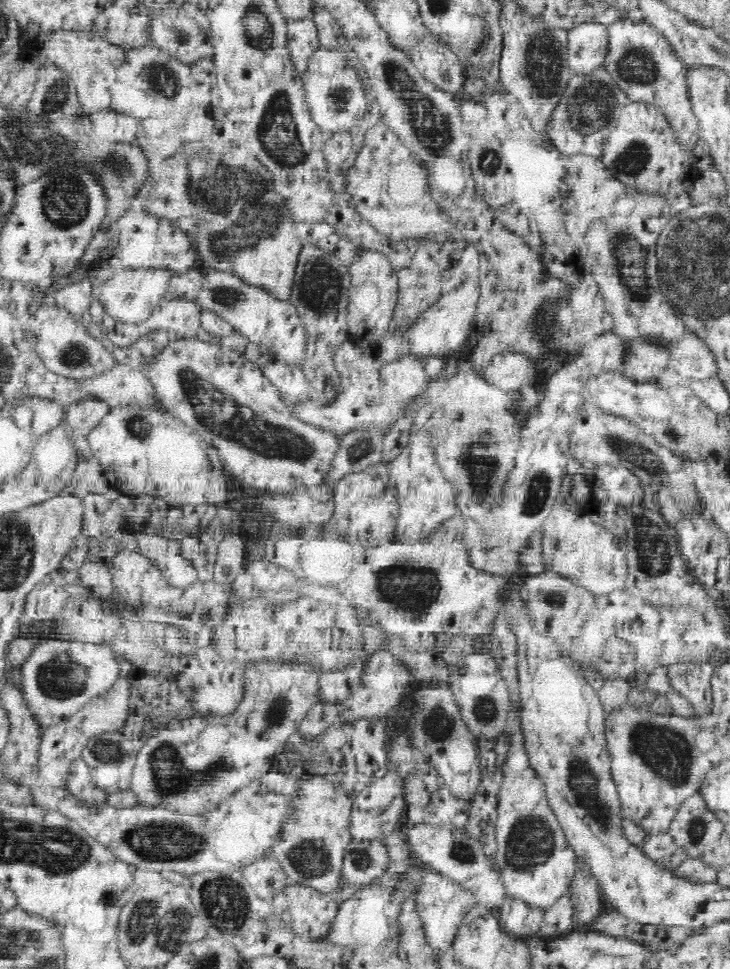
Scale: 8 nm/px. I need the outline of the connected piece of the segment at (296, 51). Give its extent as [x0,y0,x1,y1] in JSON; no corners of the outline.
[285,16,319,74]

